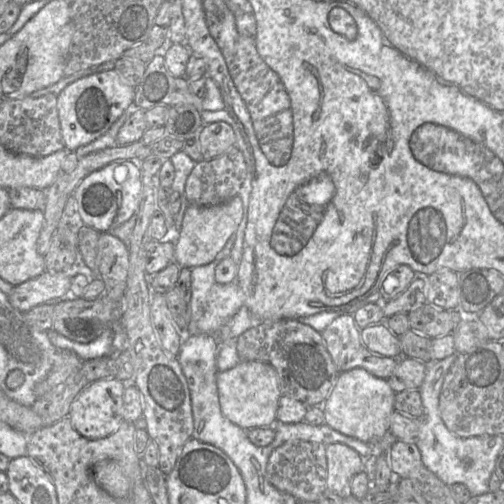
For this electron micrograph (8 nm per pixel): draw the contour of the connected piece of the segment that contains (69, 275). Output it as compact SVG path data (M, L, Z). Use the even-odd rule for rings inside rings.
M78 260L61 272L45 271L15 286L8 294L11 305L22 313L45 303L55 304L70 296L71 281L78 274Z

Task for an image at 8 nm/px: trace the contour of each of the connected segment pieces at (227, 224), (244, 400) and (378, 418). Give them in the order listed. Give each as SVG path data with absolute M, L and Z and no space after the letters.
M237 195L216 206L190 205L184 214L179 239L174 249L174 260L181 268L194 268L211 263L233 233L237 232L243 217L243 202Z
M241 361L234 368L217 372L217 388L222 414L235 425L246 431L253 428L271 428L275 431L275 422L281 391L276 370L267 363Z
M362 368L339 373L328 397L320 406L325 423L343 435L365 443L373 443L389 432L389 419L394 410L396 393L386 379L378 378Z

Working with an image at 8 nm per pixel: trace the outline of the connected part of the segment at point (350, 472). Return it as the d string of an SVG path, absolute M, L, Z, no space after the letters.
M341 443L327 445L326 457L328 465L327 488L343 497L351 495L350 482L354 475L363 471L364 458L354 449Z

